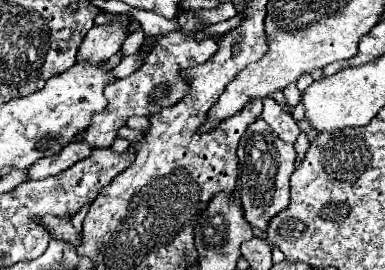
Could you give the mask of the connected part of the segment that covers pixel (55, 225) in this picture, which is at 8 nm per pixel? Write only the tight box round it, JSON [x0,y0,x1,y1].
[42,216,80,246]

